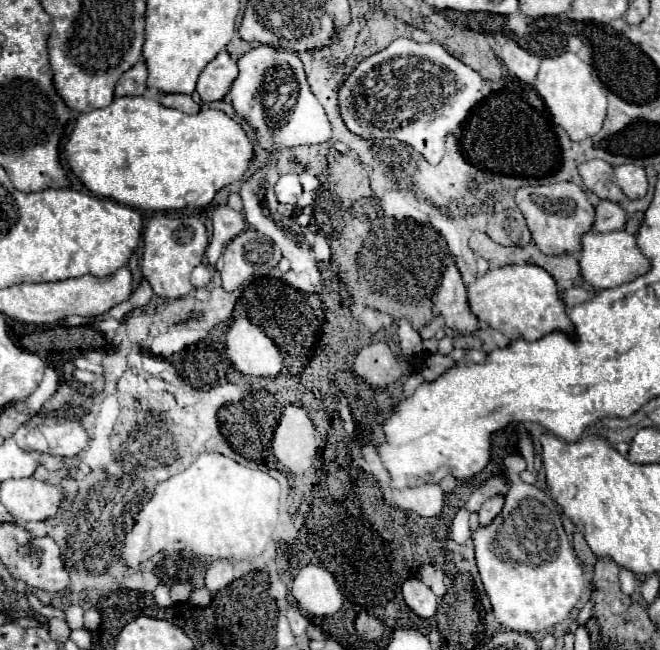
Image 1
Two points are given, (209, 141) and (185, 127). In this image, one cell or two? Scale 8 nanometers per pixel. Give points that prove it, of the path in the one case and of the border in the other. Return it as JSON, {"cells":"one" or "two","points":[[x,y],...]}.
{"cells":"one","points":[[198,134]]}

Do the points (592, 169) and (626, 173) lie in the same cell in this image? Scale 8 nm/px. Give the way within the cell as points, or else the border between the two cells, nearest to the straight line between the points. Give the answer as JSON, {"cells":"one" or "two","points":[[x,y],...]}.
{"cells":"two","points":[[614,167],[614,175],[617,184],[625,193],[626,200]]}

